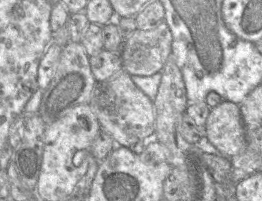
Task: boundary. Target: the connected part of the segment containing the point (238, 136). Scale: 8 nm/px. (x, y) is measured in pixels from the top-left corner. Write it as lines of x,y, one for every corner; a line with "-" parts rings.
224,100
211,108
204,136
223,157
232,158
246,150
246,134
239,105

